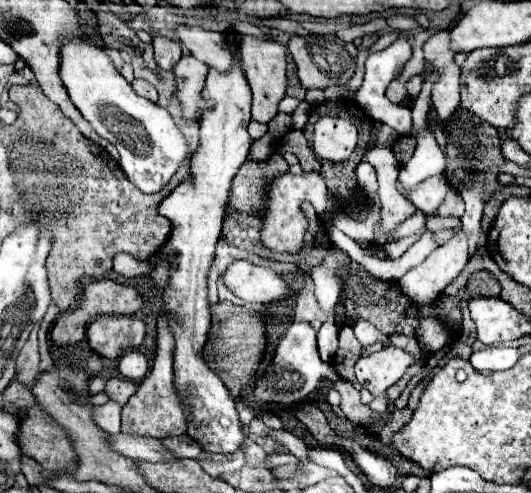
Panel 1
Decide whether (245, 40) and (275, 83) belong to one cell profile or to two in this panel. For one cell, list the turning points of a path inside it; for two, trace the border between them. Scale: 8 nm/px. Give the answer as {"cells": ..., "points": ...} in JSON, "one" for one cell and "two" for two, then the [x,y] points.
{"cells":"one","points":[[259,61]]}

